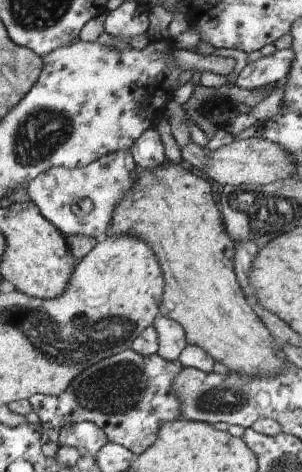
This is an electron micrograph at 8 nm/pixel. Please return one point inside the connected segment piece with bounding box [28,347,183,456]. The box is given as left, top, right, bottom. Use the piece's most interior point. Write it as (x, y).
(128, 396)

